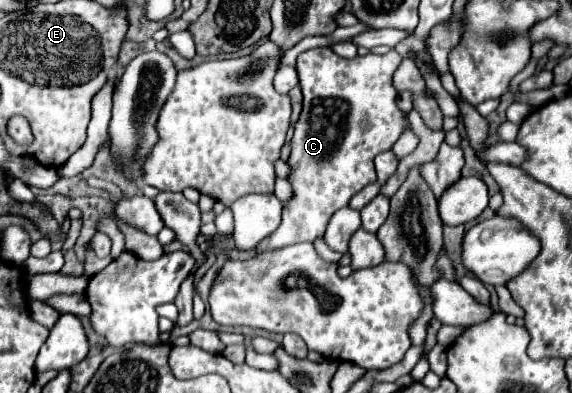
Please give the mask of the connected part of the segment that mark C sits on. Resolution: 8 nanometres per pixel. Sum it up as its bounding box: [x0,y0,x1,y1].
[255,48,407,254]

